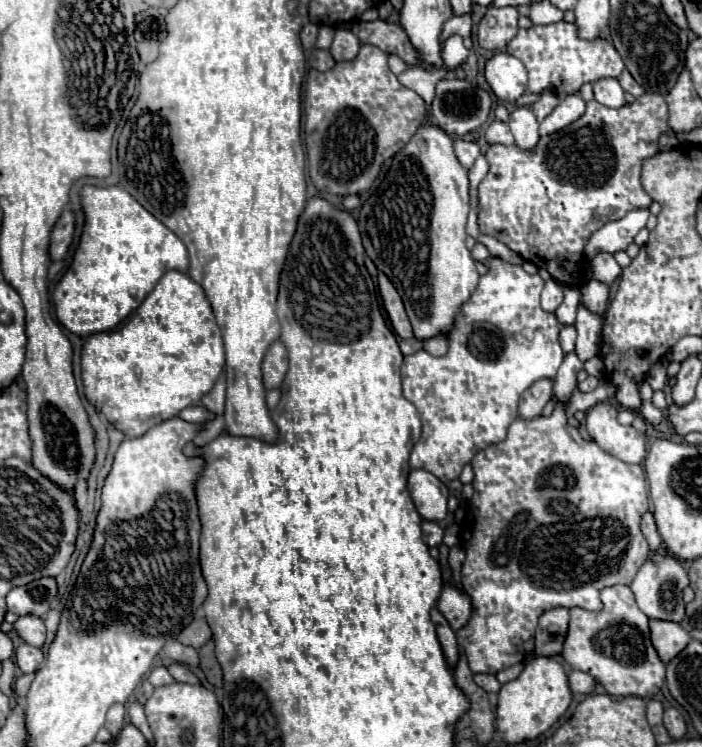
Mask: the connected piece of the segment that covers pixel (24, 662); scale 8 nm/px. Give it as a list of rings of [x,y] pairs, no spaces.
[[[23,643],[23,645],[19,645],[15,649],[15,659],[17,659],[17,667],[23,673],[33,673],[43,663],[43,651],[39,647],[33,647],[33,645]]]

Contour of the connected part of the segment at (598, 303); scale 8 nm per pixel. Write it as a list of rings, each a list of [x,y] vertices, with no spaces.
[[[591,279],[581,285],[581,305],[589,309],[595,315],[603,315],[607,309],[607,299],[609,299],[609,287]]]

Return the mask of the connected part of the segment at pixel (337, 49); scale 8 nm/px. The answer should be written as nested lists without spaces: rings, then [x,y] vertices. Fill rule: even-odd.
[[[337,29],[329,51],[335,57],[335,61],[349,61],[355,59],[359,49],[361,49],[361,41],[351,29]]]

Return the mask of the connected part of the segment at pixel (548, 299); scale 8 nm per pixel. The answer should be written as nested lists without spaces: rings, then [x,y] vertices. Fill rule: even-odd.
[[[549,279],[541,293],[541,307],[545,311],[555,311],[563,301],[563,287],[555,279]]]

